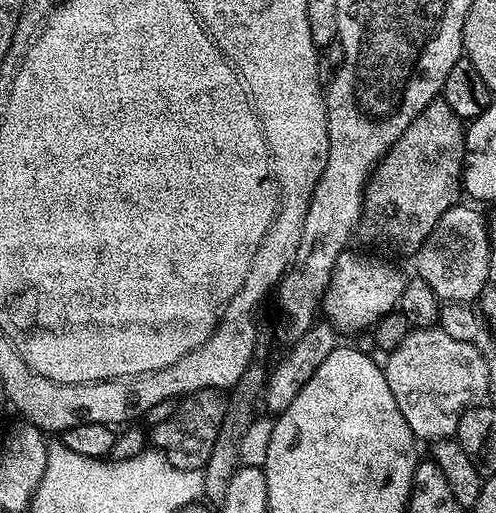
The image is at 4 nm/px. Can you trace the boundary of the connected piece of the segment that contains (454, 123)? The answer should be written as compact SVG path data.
M436 99L429 103L429 107L425 107L425 111L421 111L421 115L417 115L417 119L413 119L413 123L409 123L409 127L405 127L405 131L401 135L401 139L397 139L397 143L393 143L393 147L384 157L379 160L371 173L371 178L367 180L367 187L363 190L363 213L359 217L358 236L364 237L367 241L372 241L375 245L380 245L383 249L388 249L391 253L407 253L414 255L421 247L421 243L425 243L425 239L433 231L433 227L437 227L437 219L441 219L441 215L445 215L445 211L449 211L460 200L461 190L463 188L463 150L465 148L465 121L464 118L458 117L453 111L453 107L449 107L449 103L442 99Z

